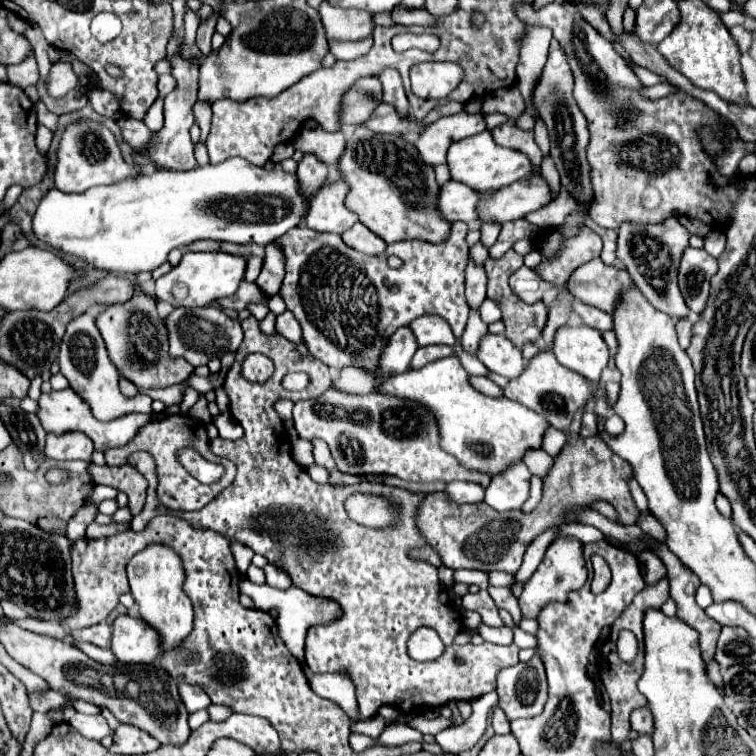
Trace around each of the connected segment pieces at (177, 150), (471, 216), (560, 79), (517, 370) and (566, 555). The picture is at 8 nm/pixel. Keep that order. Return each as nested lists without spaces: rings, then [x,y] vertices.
[[[179,52],[169,58],[173,64],[173,76],[179,84],[179,88],[175,92],[171,92],[171,96],[165,96],[165,124],[159,132],[153,132],[151,142],[141,148],[141,150],[133,150],[131,158],[133,164],[139,168],[139,172],[147,172],[147,168],[151,166],[151,162],[155,164],[155,168],[167,168],[167,170],[193,170],[197,166],[197,160],[193,156],[195,144],[189,136],[189,128],[195,122],[193,116],[193,104],[197,102],[197,76],[199,76],[199,62],[187,62],[179,56]]]
[[[447,182],[441,186],[439,194],[439,212],[455,222],[461,220],[465,224],[481,224],[479,214],[477,214],[477,202],[479,202],[479,192],[469,188],[463,182]]]
[[[553,38],[549,46],[549,58],[543,68],[543,76],[539,84],[535,86],[535,106],[539,108],[539,116],[543,116],[549,136],[551,136],[551,156],[557,164],[557,170],[561,174],[561,184],[579,198],[579,202],[591,202],[593,200],[593,188],[589,178],[589,164],[585,156],[589,130],[585,124],[585,116],[579,110],[575,98],[573,98],[573,76],[571,68],[567,64],[567,58],[563,56],[563,50],[559,42]]]
[[[487,334],[481,338],[477,348],[477,358],[487,370],[501,374],[505,378],[517,378],[523,372],[521,350],[515,348],[503,334]]]
[[[557,538],[547,548],[545,558],[535,570],[535,574],[525,582],[523,592],[519,596],[519,608],[523,616],[535,618],[539,614],[539,608],[543,608],[543,604],[549,604],[551,600],[565,602],[567,594],[571,590],[579,590],[585,584],[585,580],[587,580],[587,568],[585,568],[585,560],[581,554],[581,542],[573,538]]]

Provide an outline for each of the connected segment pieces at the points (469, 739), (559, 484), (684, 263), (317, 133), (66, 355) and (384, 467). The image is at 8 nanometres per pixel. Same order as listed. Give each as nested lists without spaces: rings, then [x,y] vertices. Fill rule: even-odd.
[[[494,690],[473,701],[471,702],[473,712],[471,712],[471,716],[465,722],[435,734],[435,742],[443,750],[453,752],[453,754],[465,752],[469,748],[473,748],[479,742],[479,738],[483,736],[487,727],[488,713],[497,706],[498,695],[496,690]]]
[[[581,408],[573,416],[573,422],[567,432],[567,446],[555,458],[555,464],[543,482],[543,500],[531,514],[523,514],[521,510],[495,512],[493,508],[487,508],[487,504],[481,502],[457,506],[443,500],[441,492],[423,498],[423,502],[417,508],[415,524],[421,536],[427,540],[427,544],[439,554],[443,566],[453,570],[475,568],[483,572],[503,570],[515,574],[523,562],[527,546],[535,540],[535,536],[557,524],[561,526],[569,522],[579,522],[577,516],[569,518],[569,512],[575,508],[591,508],[591,502],[597,500],[605,500],[615,508],[619,520],[617,524],[627,526],[637,522],[639,510],[629,492],[629,478],[633,476],[633,470],[623,458],[615,456],[599,436],[579,436],[583,412],[585,410]]]
[[[687,248],[681,258],[679,268],[679,288],[687,302],[687,308],[699,316],[709,298],[709,280],[717,272],[717,260],[709,256],[703,248]]]
[[[301,128],[293,138],[293,146],[296,151],[301,151],[303,154],[315,152],[325,164],[333,166],[345,152],[345,136],[341,130],[327,132],[323,128],[317,130]]]
[[[81,314],[79,318],[71,320],[67,326],[67,332],[63,336],[61,342],[61,352],[59,352],[59,366],[61,366],[61,374],[69,380],[69,386],[89,404],[91,414],[101,420],[101,422],[109,422],[115,420],[119,416],[125,414],[149,414],[153,416],[153,408],[151,408],[151,398],[137,394],[133,398],[125,398],[117,386],[119,380],[119,372],[115,368],[115,364],[111,362],[105,342],[101,338],[99,328],[95,326],[95,318],[91,314]]]
[[[329,388],[323,396],[319,396],[319,400],[297,402],[293,408],[293,420],[301,438],[305,440],[319,438],[327,442],[331,456],[335,458],[337,468],[343,474],[397,476],[407,482],[445,482],[445,484],[453,480],[461,480],[461,482],[481,484],[483,488],[487,488],[487,484],[491,482],[491,478],[481,476],[481,472],[467,472],[467,468],[459,468],[459,462],[451,454],[447,454],[439,444],[439,430],[435,426],[433,412],[415,400],[403,400],[381,392],[371,392],[365,396],[343,394],[343,392],[335,392],[335,388]],[[353,440],[361,444],[363,458],[355,458],[355,444],[351,444]]]

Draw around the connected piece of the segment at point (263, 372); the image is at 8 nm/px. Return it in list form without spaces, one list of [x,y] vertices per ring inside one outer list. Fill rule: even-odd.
[[[251,354],[243,362],[243,376],[247,380],[267,380],[271,372],[273,372],[273,364],[263,354]]]

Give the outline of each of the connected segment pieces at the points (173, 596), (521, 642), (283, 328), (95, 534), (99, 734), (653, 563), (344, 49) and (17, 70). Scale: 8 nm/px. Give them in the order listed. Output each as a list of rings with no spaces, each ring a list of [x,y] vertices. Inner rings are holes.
[[[149,544],[127,564],[127,576],[131,594],[139,604],[141,618],[161,634],[163,652],[177,648],[193,630],[193,606],[183,592],[185,568],[181,556],[171,546]]]
[[[513,628],[513,642],[519,646],[519,648],[535,648],[535,636],[519,630],[519,628]]]
[[[285,310],[283,314],[277,316],[277,332],[279,332],[281,336],[285,336],[285,338],[287,338],[289,342],[293,342],[293,344],[303,344],[301,326],[299,326],[299,322],[295,320],[295,316],[293,316],[289,310]]]
[[[91,522],[87,526],[87,538],[103,538],[103,536],[113,536],[115,532],[121,532],[121,528],[129,528],[129,524],[109,524],[101,526],[97,522]]]
[[[65,706],[63,708],[63,718],[79,734],[83,734],[83,736],[87,736],[91,740],[103,740],[105,736],[113,734],[103,716],[87,716],[87,714],[81,714],[81,712],[73,710],[71,706]]]
[[[651,550],[641,552],[637,556],[637,560],[641,560],[641,564],[643,564],[643,572],[645,572],[645,582],[647,584],[655,584],[659,578],[663,578],[667,574],[665,564],[661,562],[661,558],[655,556],[655,552],[651,552]]]
[[[367,36],[365,40],[357,40],[357,42],[337,42],[337,40],[329,40],[329,52],[337,58],[337,60],[351,60],[357,56],[363,56],[369,52],[373,44],[373,36]]]
[[[33,50],[25,56],[25,60],[21,64],[7,66],[7,78],[9,78],[11,84],[15,84],[19,88],[27,88],[31,84],[37,84],[39,70],[37,70],[37,62],[35,62]]]

